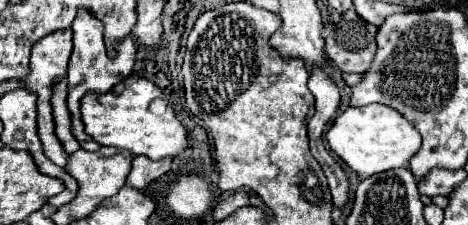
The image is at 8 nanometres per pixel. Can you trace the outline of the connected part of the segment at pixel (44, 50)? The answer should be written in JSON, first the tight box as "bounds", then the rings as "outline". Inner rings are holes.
{"bounds":[25,29,73,167],"outline":[[[71,29],[55,31],[53,35],[47,35],[45,39],[37,41],[35,47],[33,47],[33,51],[31,51],[31,73],[29,73],[27,81],[25,81],[25,87],[37,95],[39,139],[43,143],[43,151],[45,151],[45,155],[55,165],[61,165],[61,167],[67,165],[69,155],[67,155],[67,151],[63,151],[63,145],[59,143],[59,139],[55,139],[55,123],[51,119],[51,91],[53,91],[55,83],[65,77],[67,63],[69,63],[69,57],[71,57],[71,47],[73,47],[73,33],[71,33]]]}

